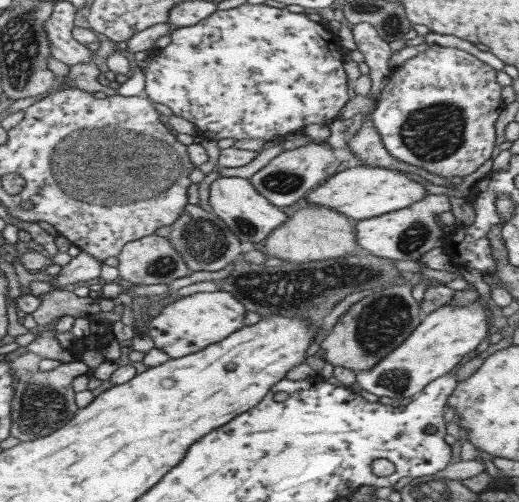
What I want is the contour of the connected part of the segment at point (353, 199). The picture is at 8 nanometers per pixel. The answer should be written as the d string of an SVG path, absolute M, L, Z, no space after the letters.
M353 163L349 168L333 174L328 180L313 188L305 197L310 204L332 208L353 220L360 221L400 210L418 202L426 195L427 191L421 183L408 179L400 171Z

